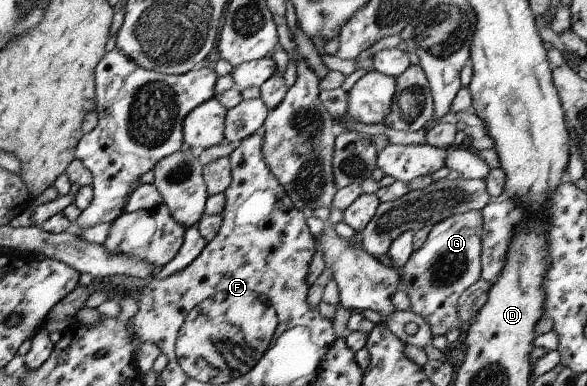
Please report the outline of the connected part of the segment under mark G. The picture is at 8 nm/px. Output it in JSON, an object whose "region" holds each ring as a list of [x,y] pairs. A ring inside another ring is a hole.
{"region":[[[470,210],[466,213],[455,215],[433,225],[427,240],[421,248],[414,250],[408,261],[399,269],[402,291],[409,297],[411,312],[421,315],[429,325],[432,338],[445,335],[451,329],[463,328],[463,322],[458,315],[459,297],[475,284],[482,273],[482,226],[484,218],[480,211]]]}

